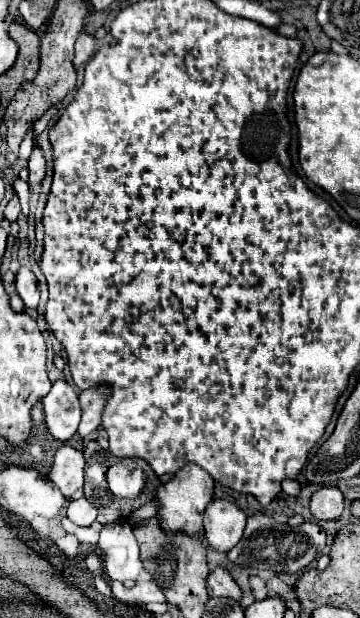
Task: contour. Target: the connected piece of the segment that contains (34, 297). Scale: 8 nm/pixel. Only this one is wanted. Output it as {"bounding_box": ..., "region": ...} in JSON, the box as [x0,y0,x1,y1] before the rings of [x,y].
{"bounding_box":[16,266,40,308],"region":[[[22,266],[16,274],[16,292],[24,300],[26,308],[36,308],[38,306],[40,290],[38,290],[38,284],[36,284],[36,276],[26,266]]]}

